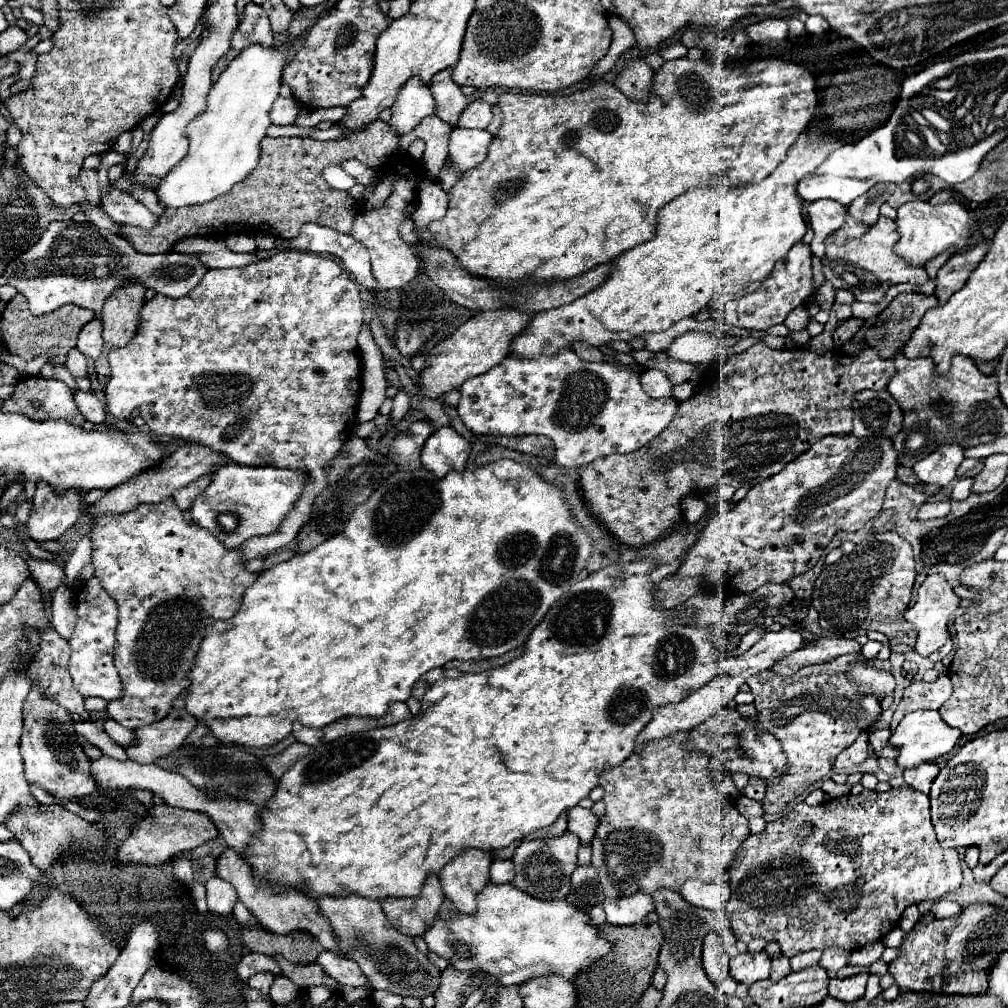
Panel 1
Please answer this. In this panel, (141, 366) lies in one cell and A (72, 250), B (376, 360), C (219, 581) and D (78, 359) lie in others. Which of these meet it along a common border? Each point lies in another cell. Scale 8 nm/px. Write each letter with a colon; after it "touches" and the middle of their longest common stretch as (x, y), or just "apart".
A: touches (188, 292)
B: touches (360, 374)
C: touches (243, 554)
D: apart

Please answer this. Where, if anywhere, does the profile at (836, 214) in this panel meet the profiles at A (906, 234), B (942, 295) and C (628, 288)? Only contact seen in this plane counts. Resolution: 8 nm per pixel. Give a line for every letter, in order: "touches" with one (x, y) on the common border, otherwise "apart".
A: apart
B: apart
C: touches (805, 215)

